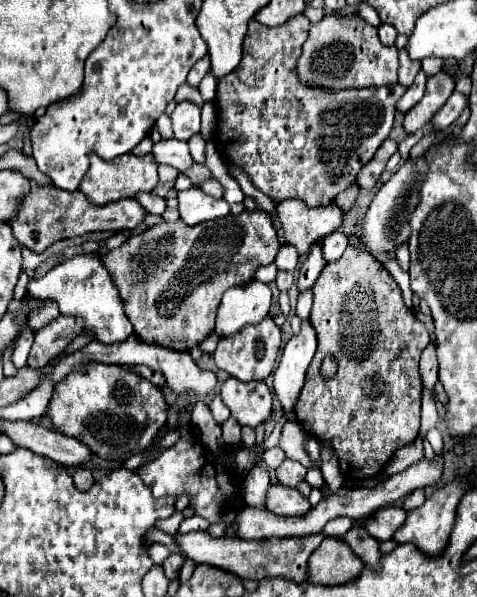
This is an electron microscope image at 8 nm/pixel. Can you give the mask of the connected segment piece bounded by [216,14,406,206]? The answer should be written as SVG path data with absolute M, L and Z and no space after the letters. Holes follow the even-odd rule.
M296 14L294 18L290 18L288 22L284 22L282 26L276 26L276 28L266 28L264 24L256 22L256 20L250 20L250 26L248 26L248 34L244 38L244 56L238 64L238 68L228 74L226 78L220 80L218 84L218 150L222 154L222 158L234 162L236 166L240 166L248 176L250 180L254 182L254 186L258 190L262 190L266 196L270 196L272 200L288 200L288 198L300 198L304 200L308 206L326 206L330 202L334 202L334 196L340 194L342 190L346 190L350 184L354 184L356 180L356 174L358 170L370 162L370 158L376 154L376 150L380 148L380 144L388 138L390 130L392 130L392 122L394 122L394 114L396 114L396 102L402 98L402 94L406 92L406 88L402 84L390 84L390 86L382 86L382 88L362 88L362 90L340 90L340 92L326 92L326 90L314 90L310 86L304 86L298 76L296 76L296 62L300 58L300 52L302 52L302 44L306 42L308 38L308 28L310 28L310 20L304 16L304 14ZM296 134L302 136L302 144L296 144Z

